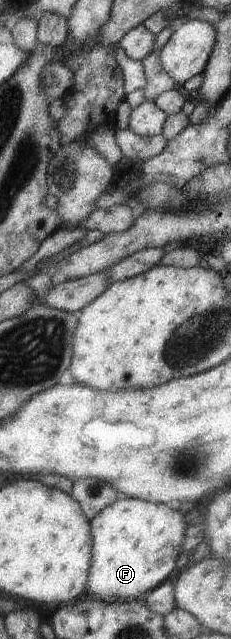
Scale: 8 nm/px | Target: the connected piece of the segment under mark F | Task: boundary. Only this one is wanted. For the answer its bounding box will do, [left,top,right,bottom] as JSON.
[85,497,187,601]

